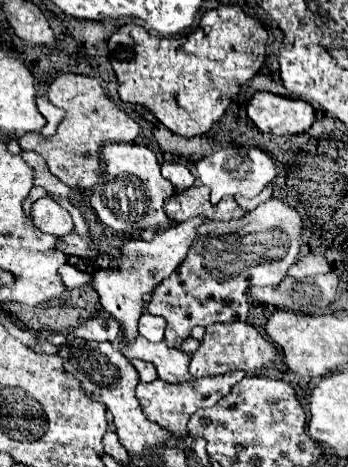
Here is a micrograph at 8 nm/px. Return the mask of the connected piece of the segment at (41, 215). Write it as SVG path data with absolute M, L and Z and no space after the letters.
M52 196L38 198L32 204L32 218L34 218L34 224L42 232L48 232L54 236L66 236L74 230L70 212L66 208L62 208Z

